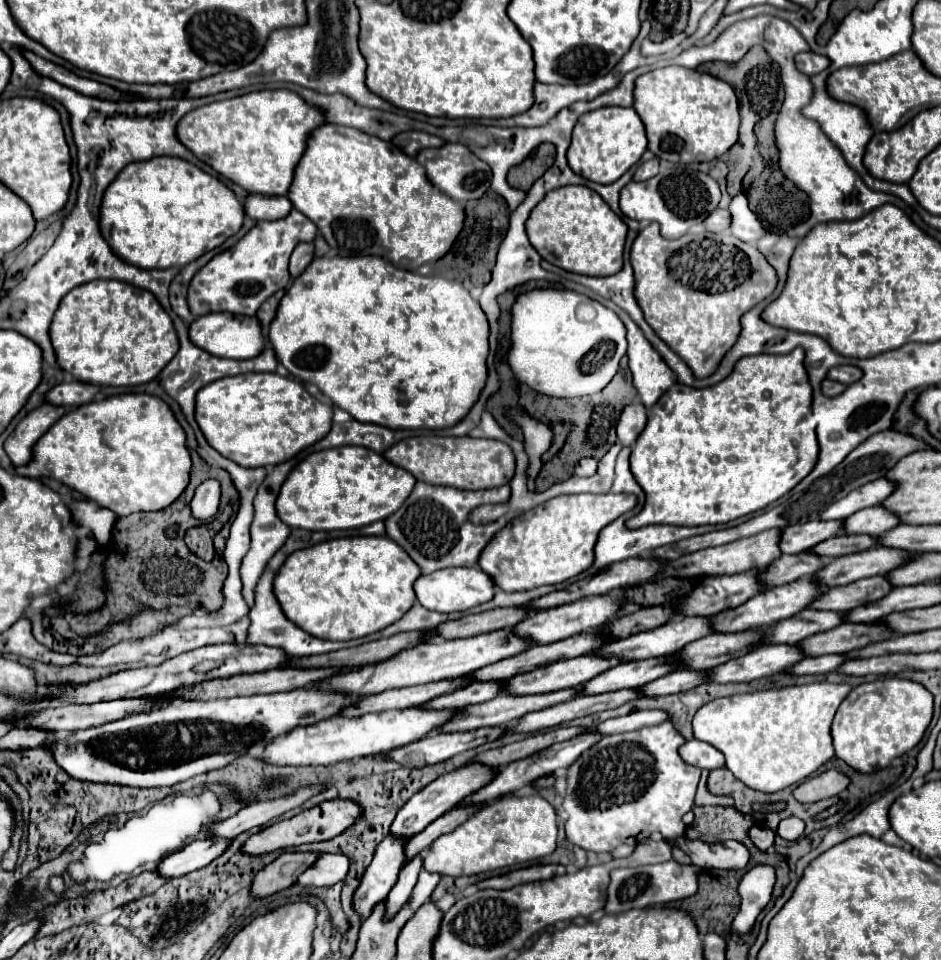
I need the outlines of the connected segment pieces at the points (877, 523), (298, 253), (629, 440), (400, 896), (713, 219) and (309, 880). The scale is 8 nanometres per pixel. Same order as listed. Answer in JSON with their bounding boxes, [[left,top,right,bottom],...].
[[845,505,901,535],[289,243,313,277],[617,403,647,447],[387,853,423,917],[705,209,731,233],[299,853,351,887]]

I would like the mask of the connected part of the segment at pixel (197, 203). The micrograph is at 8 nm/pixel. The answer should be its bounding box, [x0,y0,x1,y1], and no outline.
[101,157,245,269]

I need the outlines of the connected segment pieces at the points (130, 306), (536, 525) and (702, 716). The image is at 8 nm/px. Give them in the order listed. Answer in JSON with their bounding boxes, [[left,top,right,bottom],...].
[[51,281,179,385],[479,493,637,591],[693,683,853,793]]

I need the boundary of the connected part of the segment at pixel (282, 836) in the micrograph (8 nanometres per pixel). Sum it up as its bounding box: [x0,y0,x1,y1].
[243,799,363,855]

